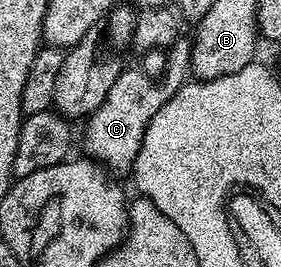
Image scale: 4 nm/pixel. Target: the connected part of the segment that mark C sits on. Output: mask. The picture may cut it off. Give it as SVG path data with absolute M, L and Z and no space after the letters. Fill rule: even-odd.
M181 37L172 47L167 48L168 68L160 79L146 77L146 73L139 69L125 69L118 81L114 81L110 93L106 93L106 101L102 101L100 108L87 116L88 128L84 131L87 158L106 165L112 173L124 171L127 167L129 170L135 164L150 121L158 113L158 109L162 109L162 105L166 105L166 101L189 82L194 50L193 40L189 39Z

